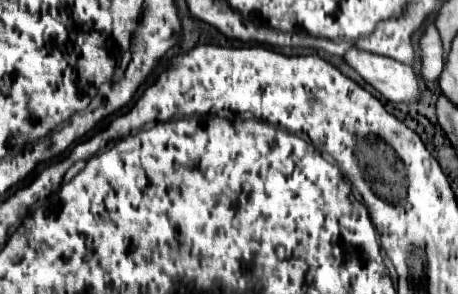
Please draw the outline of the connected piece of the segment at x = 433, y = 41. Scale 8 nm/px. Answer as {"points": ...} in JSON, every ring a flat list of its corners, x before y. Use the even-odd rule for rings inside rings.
{"points":[[430,24,420,40,422,48,422,76,426,80,436,80,442,72,442,42,434,24]]}

